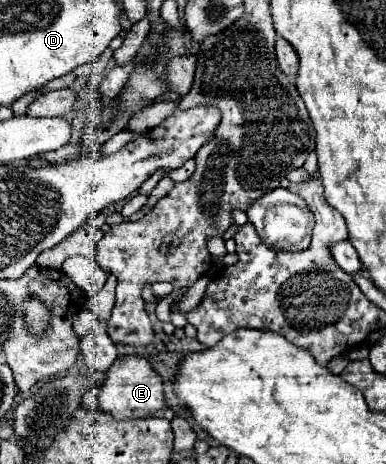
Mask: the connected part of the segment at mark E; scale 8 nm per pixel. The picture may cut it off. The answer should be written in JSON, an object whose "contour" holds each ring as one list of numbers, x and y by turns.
{"contour":[[122,356,116,358,114,364,106,372,106,380,98,394,98,406,112,414,116,420,126,418,144,418,156,416,164,406,164,388,162,376,152,368,152,364,142,356]]}

